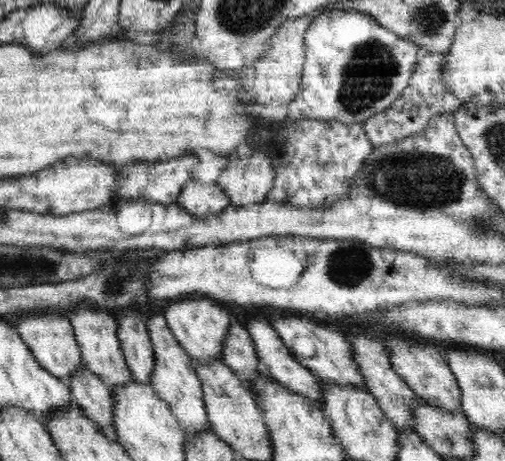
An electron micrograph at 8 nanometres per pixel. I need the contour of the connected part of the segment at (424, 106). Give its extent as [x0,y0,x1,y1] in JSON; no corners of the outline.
[363,52,462,148]

